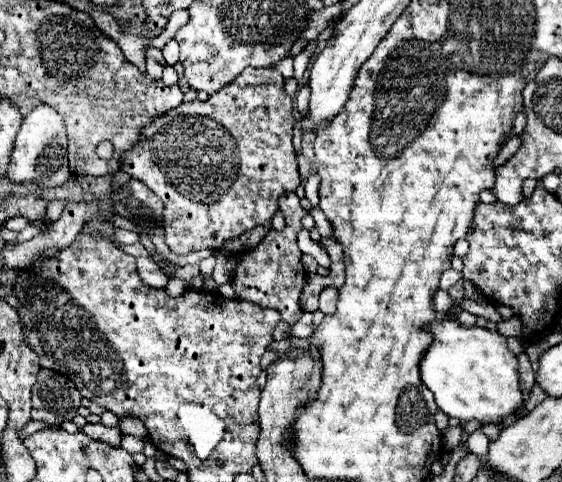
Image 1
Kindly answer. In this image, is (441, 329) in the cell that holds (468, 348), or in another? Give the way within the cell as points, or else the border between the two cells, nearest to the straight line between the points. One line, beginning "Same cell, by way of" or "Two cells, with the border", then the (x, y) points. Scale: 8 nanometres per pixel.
Same cell, by way of (466, 348)

